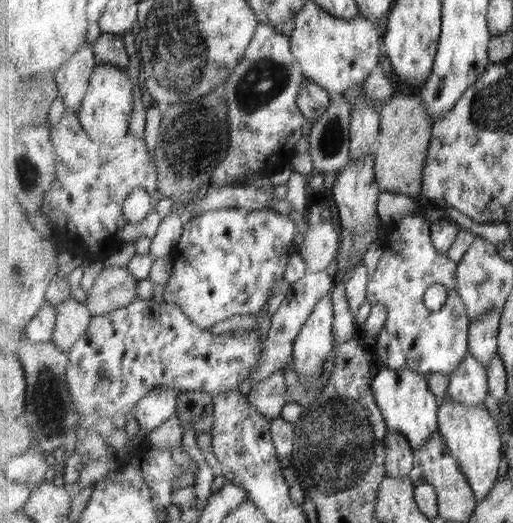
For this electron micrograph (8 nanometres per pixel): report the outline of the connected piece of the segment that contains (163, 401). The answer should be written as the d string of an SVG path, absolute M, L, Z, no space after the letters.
M157 389L138 402L133 410L140 428L150 433L173 418L177 414L180 393L177 389Z

